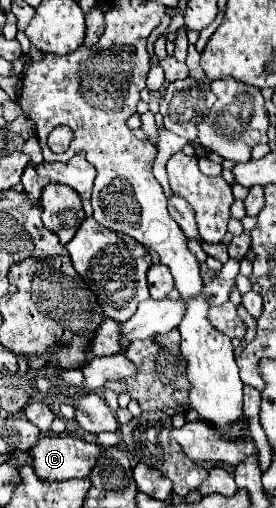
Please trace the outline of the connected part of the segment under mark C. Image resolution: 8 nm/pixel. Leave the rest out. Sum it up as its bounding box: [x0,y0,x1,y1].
[28,436,100,480]

